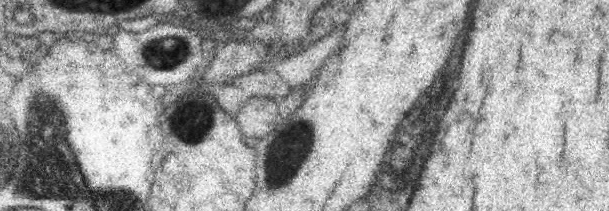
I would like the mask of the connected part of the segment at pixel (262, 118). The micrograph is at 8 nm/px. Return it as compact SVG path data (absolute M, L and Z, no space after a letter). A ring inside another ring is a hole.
M269 97L261 99L249 99L239 115L237 123L243 135L247 137L261 137L265 133L271 133L281 120L283 114L279 107L279 102L269 101Z

